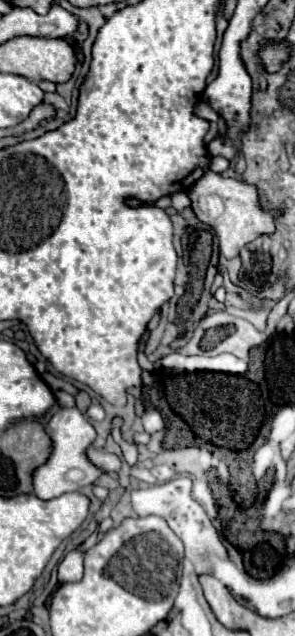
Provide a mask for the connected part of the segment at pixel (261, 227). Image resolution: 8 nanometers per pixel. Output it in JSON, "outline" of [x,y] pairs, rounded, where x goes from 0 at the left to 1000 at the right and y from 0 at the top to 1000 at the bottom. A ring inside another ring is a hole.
{"outline":[[[702,269],[641,300],[647,329],[668,338],[668,344],[695,354],[708,354],[736,376],[749,398],[769,407],[790,407],[810,401],[810,395],[864,379],[878,369],[912,369],[932,363],[932,338],[898,332],[878,322],[878,303],[864,291],[844,291],[810,281],[763,281],[722,269]]]}

